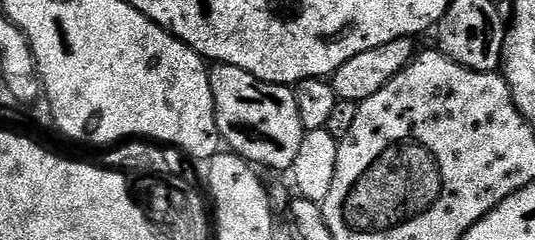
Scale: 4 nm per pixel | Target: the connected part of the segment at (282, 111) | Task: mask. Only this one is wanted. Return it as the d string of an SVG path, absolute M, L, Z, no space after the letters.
M223 62L211 65L209 71L219 139L255 167L289 171L304 135L293 89L265 82L252 76L252 72L244 72L244 68Z

